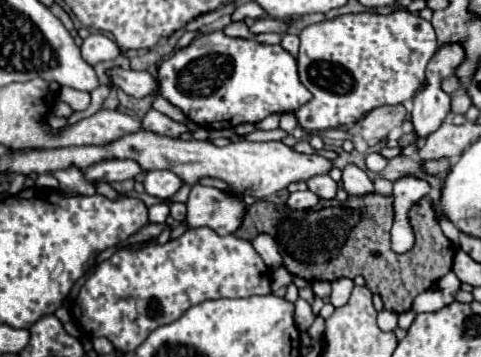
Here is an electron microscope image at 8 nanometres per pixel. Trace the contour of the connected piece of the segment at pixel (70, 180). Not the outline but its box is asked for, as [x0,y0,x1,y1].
[52,168,96,196]

